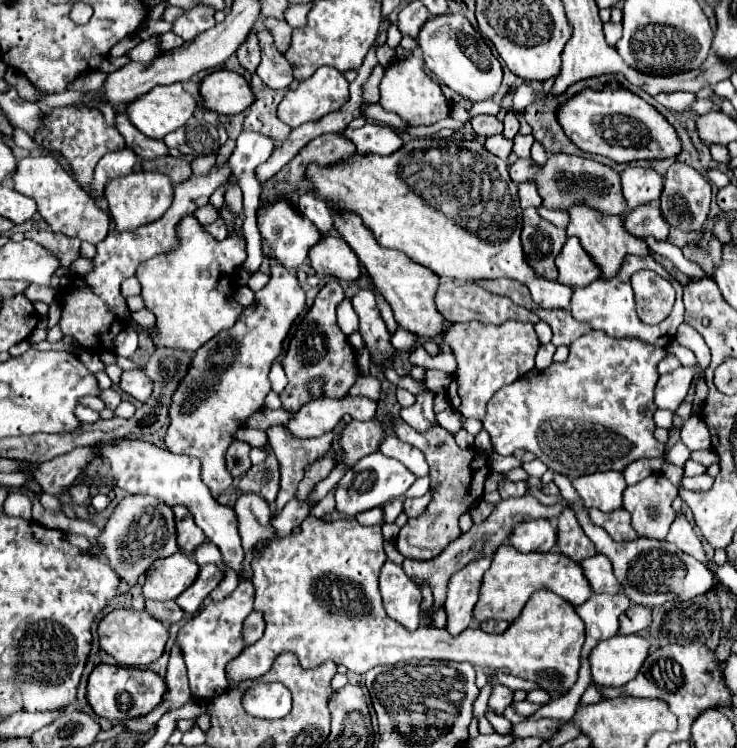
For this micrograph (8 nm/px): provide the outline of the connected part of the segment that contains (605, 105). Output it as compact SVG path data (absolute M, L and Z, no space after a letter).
M585 88L557 108L557 122L577 148L607 156L615 162L667 158L681 152L681 140L675 128L651 104L627 88Z

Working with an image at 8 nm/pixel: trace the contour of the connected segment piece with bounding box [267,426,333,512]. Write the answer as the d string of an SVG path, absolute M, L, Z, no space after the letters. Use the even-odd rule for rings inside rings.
M271 426L267 430L269 446L273 448L279 466L281 466L281 488L275 500L275 512L279 512L289 500L297 496L297 484L313 460L319 460L329 452L333 442L333 432L327 432L319 438L293 438L283 426Z

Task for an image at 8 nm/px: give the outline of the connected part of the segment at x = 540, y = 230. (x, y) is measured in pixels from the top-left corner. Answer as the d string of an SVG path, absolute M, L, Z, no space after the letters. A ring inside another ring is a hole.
M537 208L523 210L523 232L521 244L529 266L547 280L557 278L555 256L563 248L567 240L565 230L547 222L539 216Z

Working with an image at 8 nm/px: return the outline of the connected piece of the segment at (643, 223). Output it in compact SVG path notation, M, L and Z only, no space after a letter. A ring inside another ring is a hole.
M643 204L641 208L633 208L633 212L627 212L623 218L625 230L633 236L639 236L641 240L647 240L653 236L655 240L665 242L669 234L669 224L661 216L661 208L657 204Z

